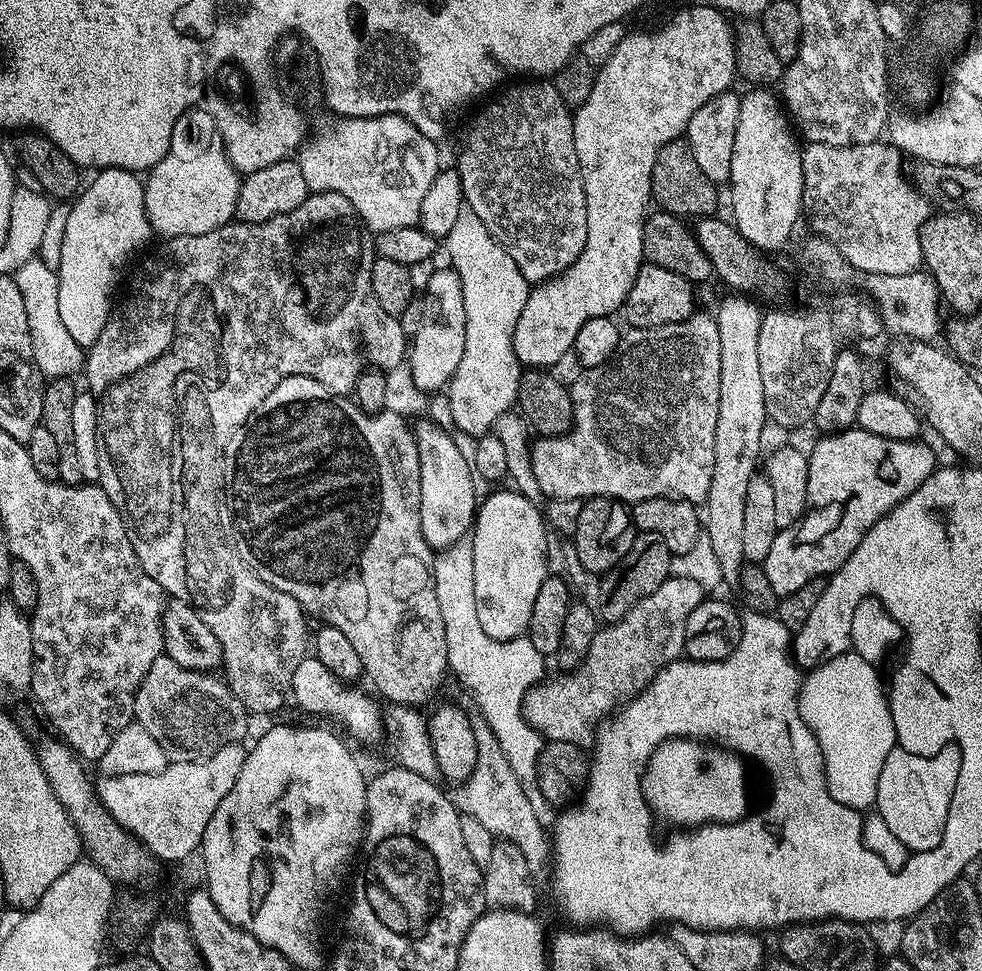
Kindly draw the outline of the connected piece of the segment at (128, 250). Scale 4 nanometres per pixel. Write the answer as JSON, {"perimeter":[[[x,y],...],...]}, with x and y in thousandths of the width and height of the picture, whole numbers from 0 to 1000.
{"perimeter":[[[108,173],[97,178],[98,181],[94,186],[89,186],[88,193],[72,207],[71,213],[68,215],[68,232],[67,241],[64,242],[62,274],[59,279],[61,285],[61,294],[59,295],[59,323],[63,323],[63,336],[67,336],[67,341],[71,343],[71,348],[75,348],[75,352],[79,352],[82,358],[90,360],[98,353],[98,350],[104,344],[104,340],[108,336],[108,332],[115,324],[116,312],[114,313],[114,304],[118,301],[118,287],[127,279],[128,274],[122,268],[125,268],[128,273],[135,267],[135,264],[151,246],[156,246],[157,240],[155,230],[151,228],[151,221],[147,215],[147,192],[144,182],[136,177],[129,177],[127,173]]]}

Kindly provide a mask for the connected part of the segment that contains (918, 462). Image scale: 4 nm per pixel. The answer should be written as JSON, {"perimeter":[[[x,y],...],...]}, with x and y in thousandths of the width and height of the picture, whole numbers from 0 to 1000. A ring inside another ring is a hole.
{"perimeter":[[[866,440],[858,445],[839,447],[822,467],[823,495],[821,496],[821,513],[823,522],[818,531],[802,544],[795,544],[790,549],[788,558],[784,558],[784,566],[778,573],[776,584],[780,595],[784,595],[784,604],[788,604],[791,616],[809,612],[821,599],[846,594],[870,571],[874,558],[891,542],[910,521],[914,521],[943,492],[947,492],[955,481],[953,470],[933,453],[907,453],[894,447],[886,447],[882,443]]]}

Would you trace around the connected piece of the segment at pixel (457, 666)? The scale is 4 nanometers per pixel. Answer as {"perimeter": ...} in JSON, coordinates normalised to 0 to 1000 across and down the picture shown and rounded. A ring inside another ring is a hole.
{"perimeter":[[[469,558],[462,561],[461,564],[455,565],[451,570],[452,575],[442,581],[442,605],[444,608],[444,625],[450,628],[450,641],[454,645],[454,669],[456,670],[456,687],[459,695],[464,695],[475,708],[481,712],[481,721],[489,728],[489,733],[493,736],[492,745],[501,753],[503,760],[507,764],[507,768],[511,772],[511,777],[515,781],[515,785],[519,789],[519,793],[525,800],[530,802],[530,807],[533,812],[547,812],[548,800],[546,798],[546,785],[550,782],[550,772],[552,769],[551,755],[547,754],[542,749],[541,745],[536,740],[536,725],[534,729],[534,713],[538,713],[550,699],[554,696],[554,684],[556,684],[556,677],[548,669],[544,669],[544,661],[540,661],[537,654],[529,655],[522,659],[508,659],[507,657],[499,657],[499,653],[495,653],[495,649],[491,649],[491,641],[487,641],[487,628],[485,627],[485,618],[482,616],[483,612],[483,579],[481,578],[481,566],[476,559]]]}

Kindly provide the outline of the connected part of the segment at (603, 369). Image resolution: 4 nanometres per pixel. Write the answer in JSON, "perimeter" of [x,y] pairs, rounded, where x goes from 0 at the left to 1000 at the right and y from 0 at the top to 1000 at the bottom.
{"perimeter":[[[706,323],[697,331],[676,334],[672,337],[655,339],[652,346],[640,359],[628,361],[616,375],[594,380],[584,395],[582,405],[582,441],[576,449],[556,449],[547,452],[541,458],[540,479],[546,498],[563,515],[589,514],[597,516],[605,511],[619,511],[643,521],[654,517],[679,511],[681,515],[700,515],[706,521],[713,521],[720,516],[723,509],[723,492],[727,484],[727,455],[729,454],[729,432],[731,430],[731,414],[733,413],[733,353],[731,352],[731,336],[728,324],[712,325]]]}

